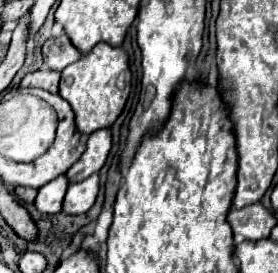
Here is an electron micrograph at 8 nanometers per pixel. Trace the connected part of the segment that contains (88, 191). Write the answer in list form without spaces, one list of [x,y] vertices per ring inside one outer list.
[[[93,174],[81,182],[71,184],[63,202],[63,212],[85,214],[95,204],[97,192],[99,192],[99,174]]]

